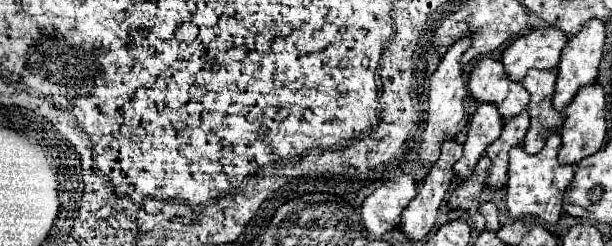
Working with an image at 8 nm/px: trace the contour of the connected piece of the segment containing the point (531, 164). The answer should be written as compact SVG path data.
M553 133L545 147L537 155L527 155L523 147L515 147L509 153L509 181L507 181L507 213L513 219L531 215L545 223L557 223L563 211L563 195L573 179L571 165L559 165L557 153L561 149L559 133Z

